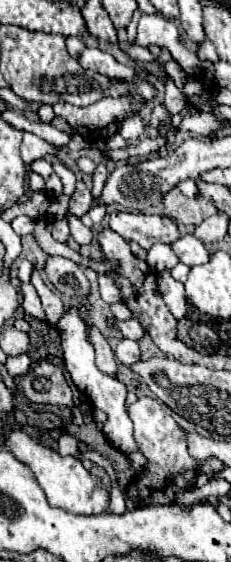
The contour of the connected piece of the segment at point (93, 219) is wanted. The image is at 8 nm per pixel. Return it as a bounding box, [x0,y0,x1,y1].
[82,205,108,227]

